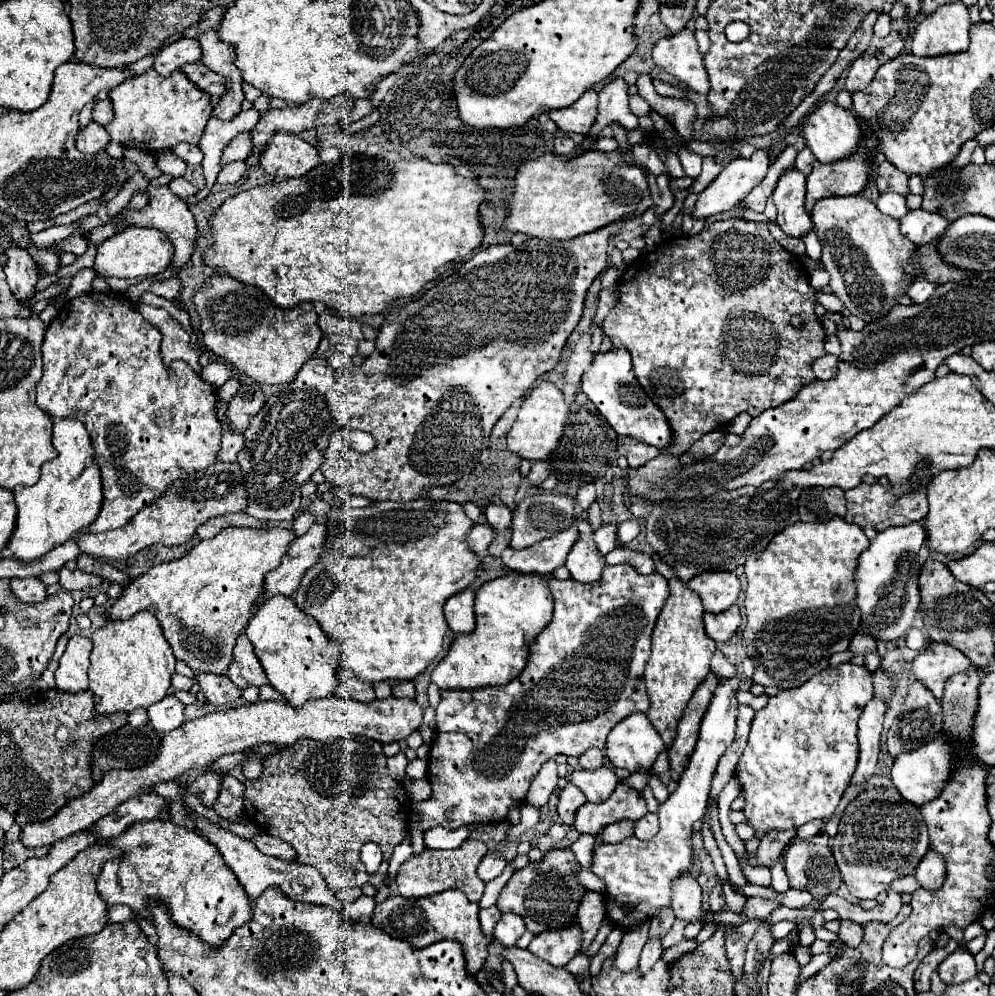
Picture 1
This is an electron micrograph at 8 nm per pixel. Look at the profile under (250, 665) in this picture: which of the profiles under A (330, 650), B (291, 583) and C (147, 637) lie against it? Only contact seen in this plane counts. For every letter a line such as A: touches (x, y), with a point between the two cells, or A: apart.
A: touches (257, 656)
B: apart
C: apart

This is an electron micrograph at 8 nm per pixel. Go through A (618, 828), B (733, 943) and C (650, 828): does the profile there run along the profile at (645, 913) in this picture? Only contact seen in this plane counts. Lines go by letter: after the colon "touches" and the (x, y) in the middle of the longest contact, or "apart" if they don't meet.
A: touches (617, 842)
B: apart
C: touches (654, 836)

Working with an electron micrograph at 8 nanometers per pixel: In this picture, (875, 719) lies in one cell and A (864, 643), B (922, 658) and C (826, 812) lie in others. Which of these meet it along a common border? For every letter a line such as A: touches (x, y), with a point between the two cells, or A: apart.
A: apart
B: apart
C: touches (857, 738)

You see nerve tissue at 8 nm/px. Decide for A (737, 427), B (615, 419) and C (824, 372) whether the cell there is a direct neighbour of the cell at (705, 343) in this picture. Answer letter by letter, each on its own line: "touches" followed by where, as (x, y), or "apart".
A: touches (739, 414)
B: touches (646, 395)
C: touches (813, 363)

